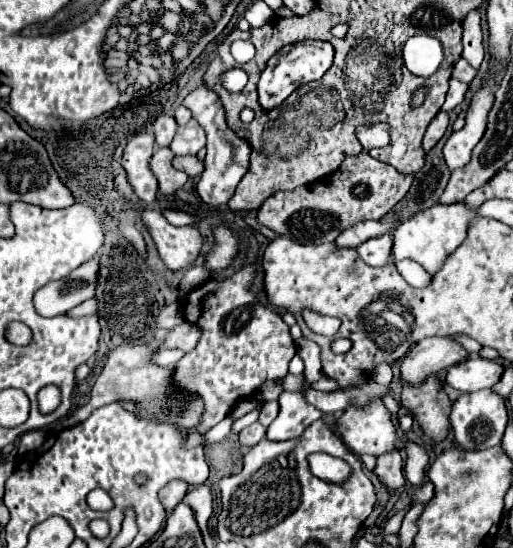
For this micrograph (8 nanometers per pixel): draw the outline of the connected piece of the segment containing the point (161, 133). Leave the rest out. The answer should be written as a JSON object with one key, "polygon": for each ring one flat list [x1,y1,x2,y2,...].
{"polygon":[[161,114,155,122,153,122,153,130,155,130,155,142,157,146,169,146,173,136,175,136,175,130,177,130,177,122,173,116,167,116,167,114]]}

